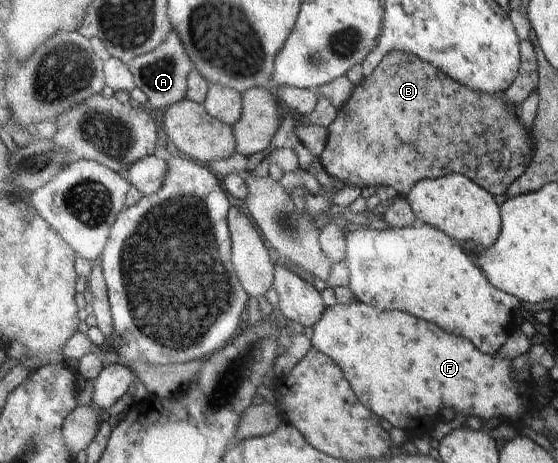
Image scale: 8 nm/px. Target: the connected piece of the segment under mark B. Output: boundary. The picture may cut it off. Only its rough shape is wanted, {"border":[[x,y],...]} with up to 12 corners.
{"border":[[388,52],[318,161],[405,197],[460,173],[505,194],[532,139],[501,92]]}

